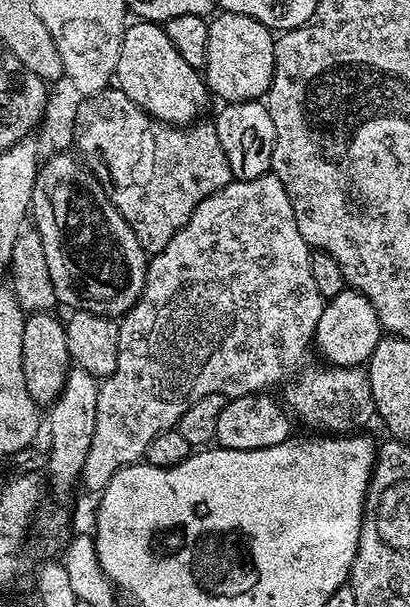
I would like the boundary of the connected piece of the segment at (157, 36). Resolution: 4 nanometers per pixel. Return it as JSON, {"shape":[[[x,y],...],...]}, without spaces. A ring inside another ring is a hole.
{"shape":[[[135,19],[128,24],[121,39],[121,51],[117,55],[114,80],[117,82],[117,88],[125,91],[125,95],[129,95],[129,99],[133,99],[133,103],[137,103],[137,107],[141,107],[148,115],[156,117],[159,121],[172,125],[190,125],[200,120],[207,109],[209,90],[202,72],[189,67],[189,63],[185,63],[185,59],[181,59],[177,47],[173,47],[173,43],[169,43],[166,28],[153,21]]]}

